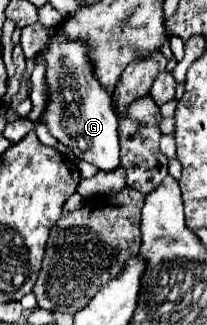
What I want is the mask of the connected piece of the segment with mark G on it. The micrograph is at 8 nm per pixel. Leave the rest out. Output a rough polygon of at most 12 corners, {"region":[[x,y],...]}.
{"region":[[48,38],[38,118],[76,158],[120,166],[112,94],[86,42]]}

